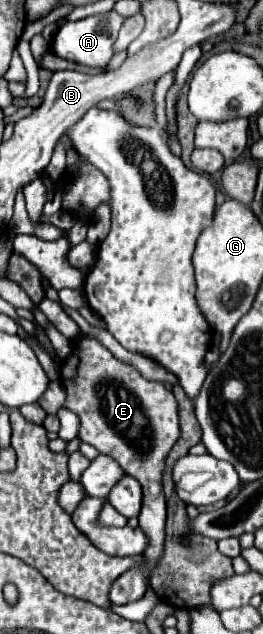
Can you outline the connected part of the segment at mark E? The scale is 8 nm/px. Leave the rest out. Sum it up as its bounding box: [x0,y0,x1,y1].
[61,335,179,605]

